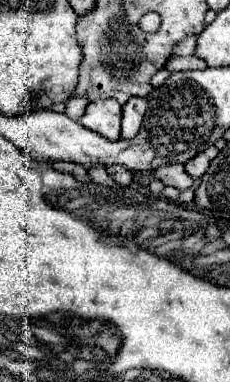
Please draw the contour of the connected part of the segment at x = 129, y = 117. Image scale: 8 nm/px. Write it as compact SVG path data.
M130 98L122 106L122 138L130 140L138 134L148 102L144 98Z

